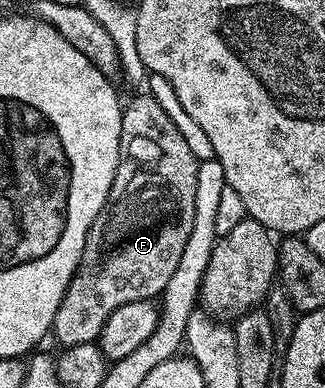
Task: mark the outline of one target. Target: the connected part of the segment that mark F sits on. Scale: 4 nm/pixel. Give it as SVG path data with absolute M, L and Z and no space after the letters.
M143 94L123 107L122 160L118 164L106 205L100 210L86 236L86 253L82 256L82 263L78 265L78 273L72 278L56 310L52 336L59 340L62 348L95 343L110 315L120 310L120 306L128 302L161 297L168 286L168 280L179 265L188 236L192 233L199 163L188 148L184 134L180 134L180 130L176 128L176 122L168 118L164 106L160 106L154 96Z

